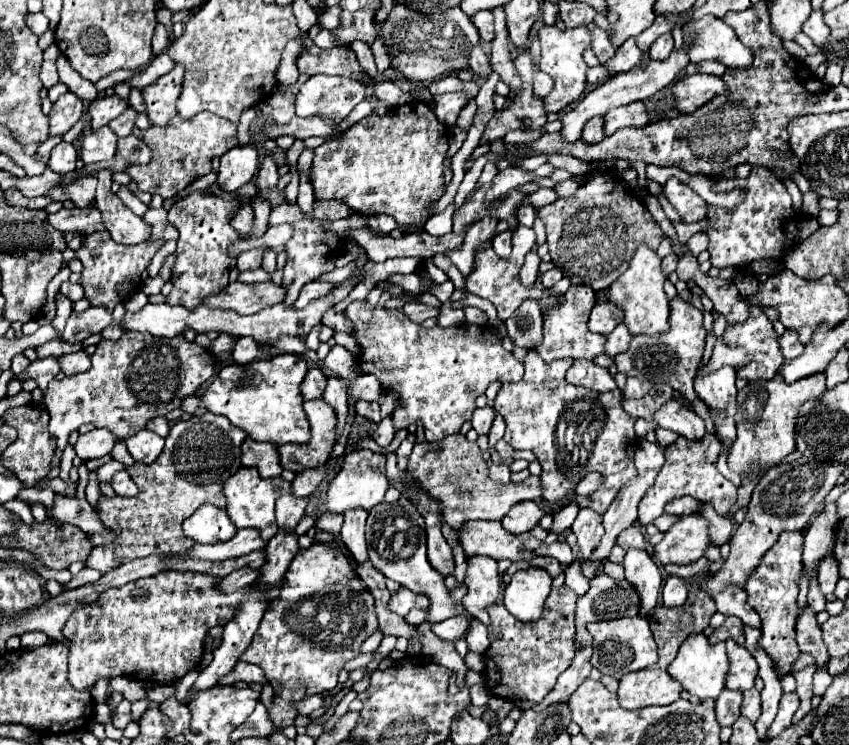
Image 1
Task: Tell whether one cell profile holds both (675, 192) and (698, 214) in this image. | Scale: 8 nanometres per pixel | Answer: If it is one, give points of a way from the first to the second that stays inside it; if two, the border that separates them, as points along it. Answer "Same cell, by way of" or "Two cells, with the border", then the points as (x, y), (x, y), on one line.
Same cell, by way of (690, 210)

